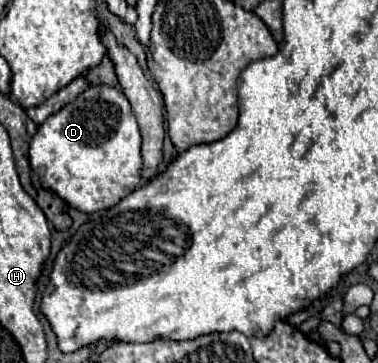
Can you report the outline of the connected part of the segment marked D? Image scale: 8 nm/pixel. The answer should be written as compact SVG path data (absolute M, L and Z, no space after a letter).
M107 84L89 86L73 102L69 102L57 114L49 116L37 128L37 136L33 136L29 144L29 162L33 182L39 182L41 186L59 194L71 208L91 214L119 204L125 196L129 196L129 192L141 186L141 130L127 96Z

